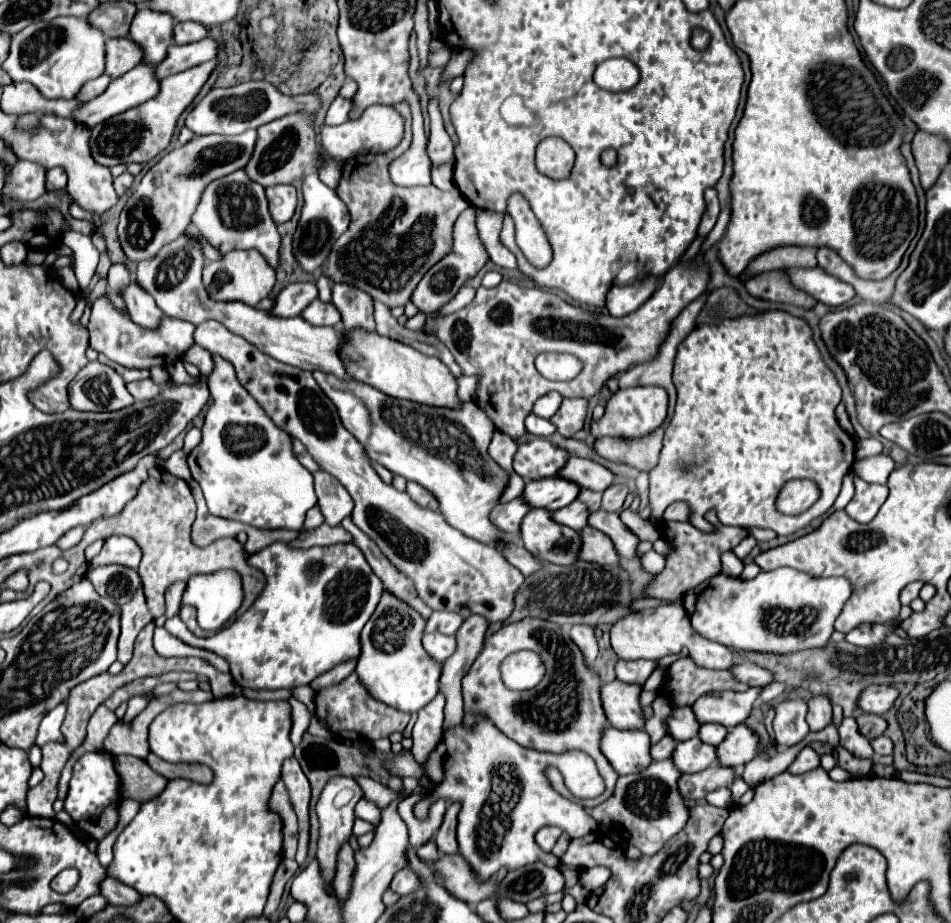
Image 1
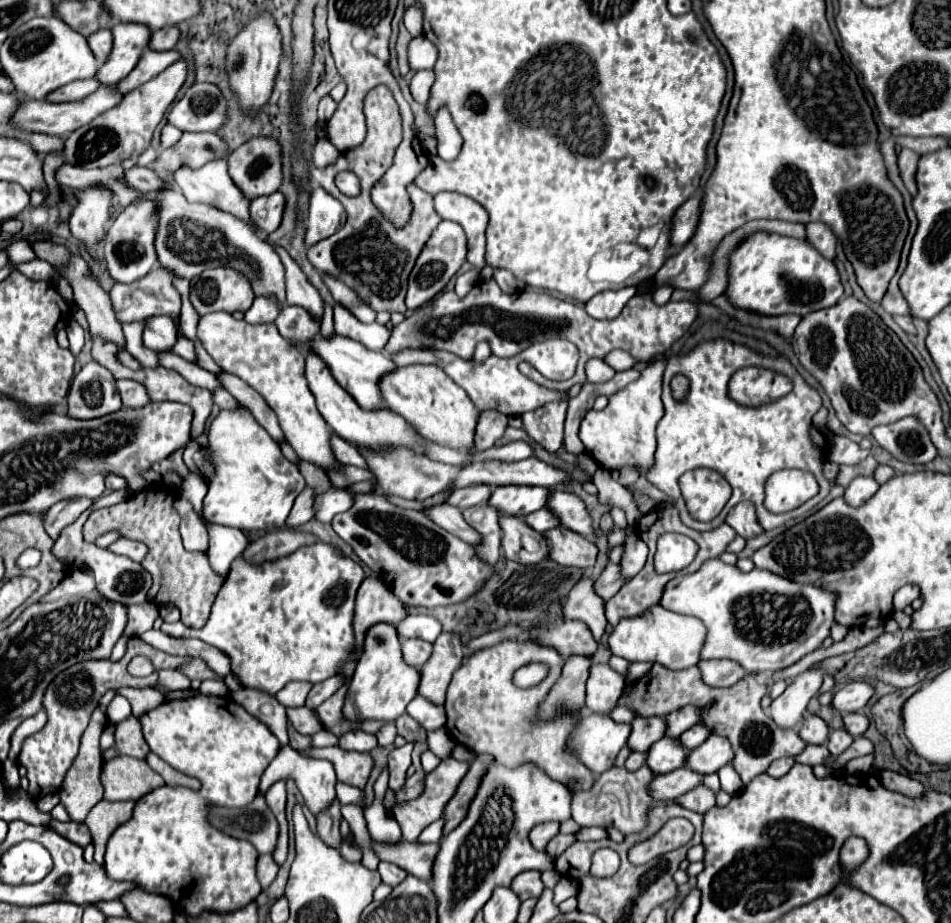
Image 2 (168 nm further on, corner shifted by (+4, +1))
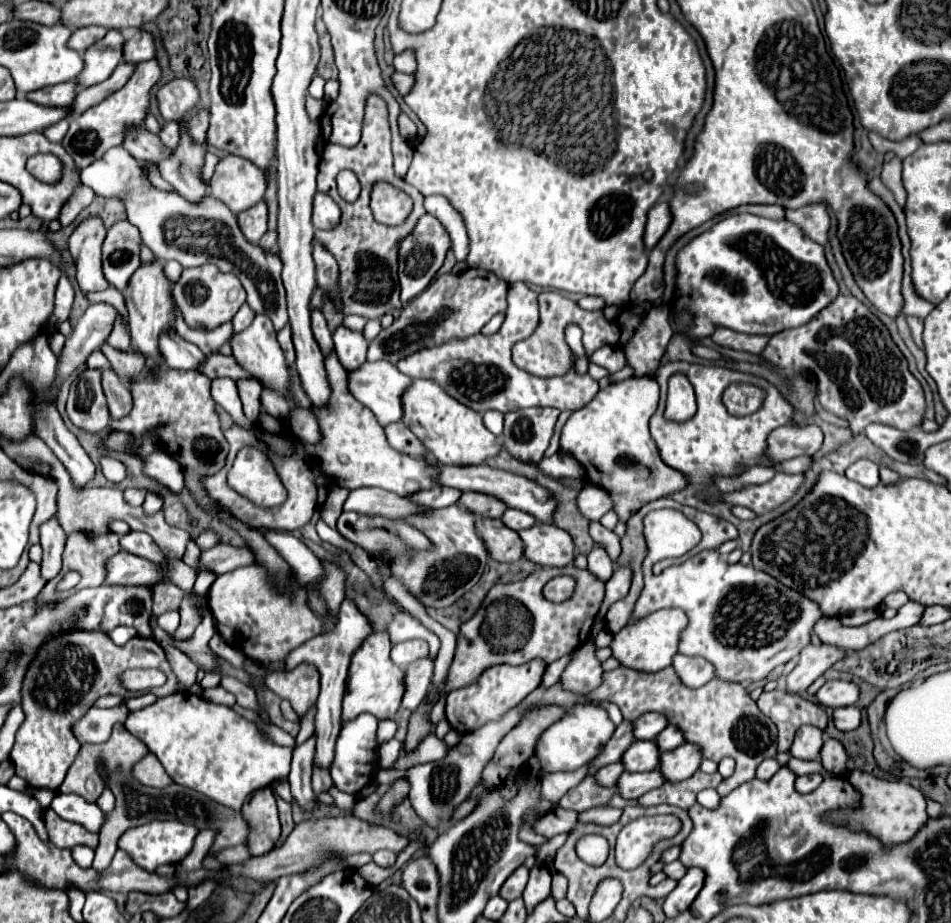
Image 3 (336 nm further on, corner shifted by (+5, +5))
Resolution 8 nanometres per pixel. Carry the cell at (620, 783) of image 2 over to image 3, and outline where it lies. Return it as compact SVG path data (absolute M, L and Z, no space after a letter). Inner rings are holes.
M586 777L582 779L576 787L572 787L560 801L558 805L562 805L564 809L574 809L578 813L592 809L592 807L600 807L606 805L608 799L614 795L614 787L612 789L604 789L600 785L596 785L594 777Z

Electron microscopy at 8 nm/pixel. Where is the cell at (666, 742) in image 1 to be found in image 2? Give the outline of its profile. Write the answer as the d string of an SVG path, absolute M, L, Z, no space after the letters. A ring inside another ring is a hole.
M633 751L633 753L629 755L629 759L625 761L625 767L627 767L629 771L635 771L635 769L639 769L639 767L641 767L645 761L647 761L647 753Z

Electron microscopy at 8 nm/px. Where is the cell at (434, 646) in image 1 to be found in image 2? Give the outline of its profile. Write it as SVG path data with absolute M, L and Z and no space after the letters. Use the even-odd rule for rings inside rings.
M405 639L403 643L403 655L405 661L413 667L423 667L433 653L433 643L423 641L423 639Z

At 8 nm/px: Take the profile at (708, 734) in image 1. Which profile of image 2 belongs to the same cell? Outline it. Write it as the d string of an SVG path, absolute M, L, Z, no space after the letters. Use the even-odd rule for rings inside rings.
M699 723L699 725L691 727L689 731L685 731L679 739L681 739L681 743L685 743L685 749L687 749L687 751L691 751L691 749L699 747L699 745L709 737L709 735L711 735L711 729Z

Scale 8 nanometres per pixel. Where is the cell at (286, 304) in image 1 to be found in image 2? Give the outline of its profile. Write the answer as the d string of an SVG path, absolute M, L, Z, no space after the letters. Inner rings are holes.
M261 295L253 301L253 307L245 313L245 321L259 325L259 323L273 323L281 313L281 305L277 303L275 295Z

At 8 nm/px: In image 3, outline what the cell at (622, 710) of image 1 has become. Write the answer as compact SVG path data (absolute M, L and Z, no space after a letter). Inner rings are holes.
M588 639L582 647L578 647L570 655L570 663L560 675L560 685L566 691L572 691L576 695L584 695L600 685L602 679L602 667L600 661L594 657L594 641Z

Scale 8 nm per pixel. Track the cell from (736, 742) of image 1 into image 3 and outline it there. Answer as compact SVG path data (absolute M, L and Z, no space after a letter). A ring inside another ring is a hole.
M682 743L680 747L662 753L658 767L664 781L684 781L700 767L700 749L690 747L690 743Z

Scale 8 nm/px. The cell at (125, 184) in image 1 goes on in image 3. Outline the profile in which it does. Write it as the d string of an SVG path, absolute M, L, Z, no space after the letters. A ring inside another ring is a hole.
M180 123L180 143L170 157L160 163L160 175L190 203L200 203L206 197L208 185L200 179L206 143L194 143L188 137L188 123Z

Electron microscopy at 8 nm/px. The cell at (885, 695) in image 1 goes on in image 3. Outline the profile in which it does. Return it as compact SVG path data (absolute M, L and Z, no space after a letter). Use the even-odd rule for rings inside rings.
M826 681L816 693L816 699L821 706L833 709L844 705L856 705L858 687L850 681Z

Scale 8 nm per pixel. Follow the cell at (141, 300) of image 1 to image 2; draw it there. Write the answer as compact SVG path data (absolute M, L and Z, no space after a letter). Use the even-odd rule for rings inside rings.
M153 315L149 319L143 319L145 329L143 329L143 343L147 349L153 351L167 351L173 347L175 337L177 337L177 327L171 317L167 315Z

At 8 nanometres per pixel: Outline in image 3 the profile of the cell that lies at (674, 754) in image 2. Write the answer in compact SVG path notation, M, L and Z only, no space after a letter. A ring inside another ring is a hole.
M636 741L622 755L624 771L652 771L658 767L658 747L654 741Z

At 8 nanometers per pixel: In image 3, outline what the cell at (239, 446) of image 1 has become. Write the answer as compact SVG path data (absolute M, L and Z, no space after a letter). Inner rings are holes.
M252 447L238 451L234 467L228 473L228 485L258 507L276 507L284 503L286 497L284 485L276 479L276 469L272 463L268 463L268 459Z

